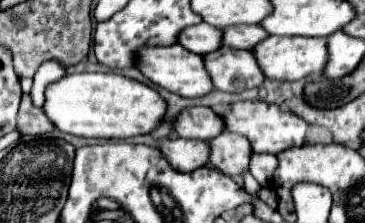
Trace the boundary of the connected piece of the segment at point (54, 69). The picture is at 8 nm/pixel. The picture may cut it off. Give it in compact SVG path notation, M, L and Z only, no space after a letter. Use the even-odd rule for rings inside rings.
M47 60L45 64L41 64L41 68L37 70L35 74L35 82L33 82L33 90L31 90L31 98L33 98L33 104L35 106L43 106L45 102L45 88L59 80L61 76L67 74L67 68L65 64L59 64L59 60Z

